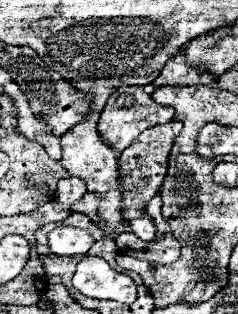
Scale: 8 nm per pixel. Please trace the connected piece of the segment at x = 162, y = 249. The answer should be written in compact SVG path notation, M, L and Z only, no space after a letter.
M155 194L153 200L149 200L145 208L147 216L155 222L157 234L155 240L143 242L137 236L117 236L115 244L123 254L129 254L137 260L153 262L153 264L173 264L179 258L179 242L173 238L171 228L167 228L167 222L161 218L161 196Z

